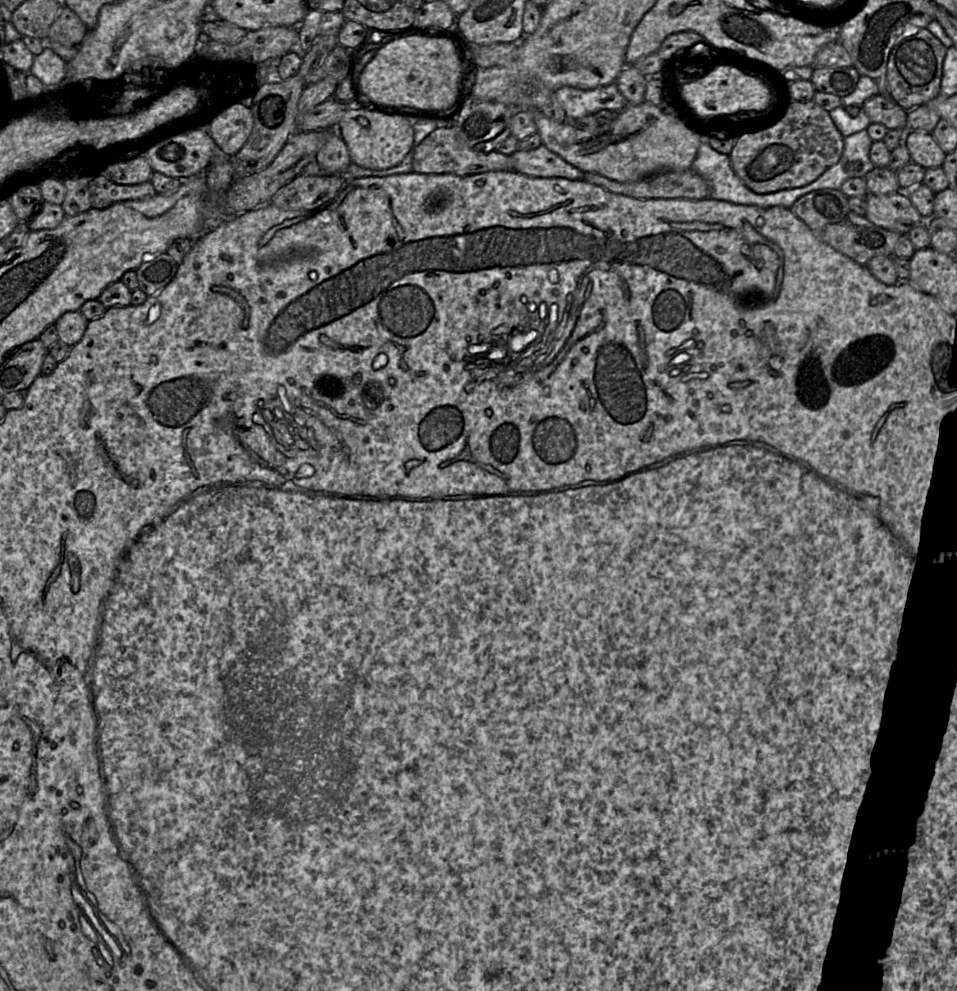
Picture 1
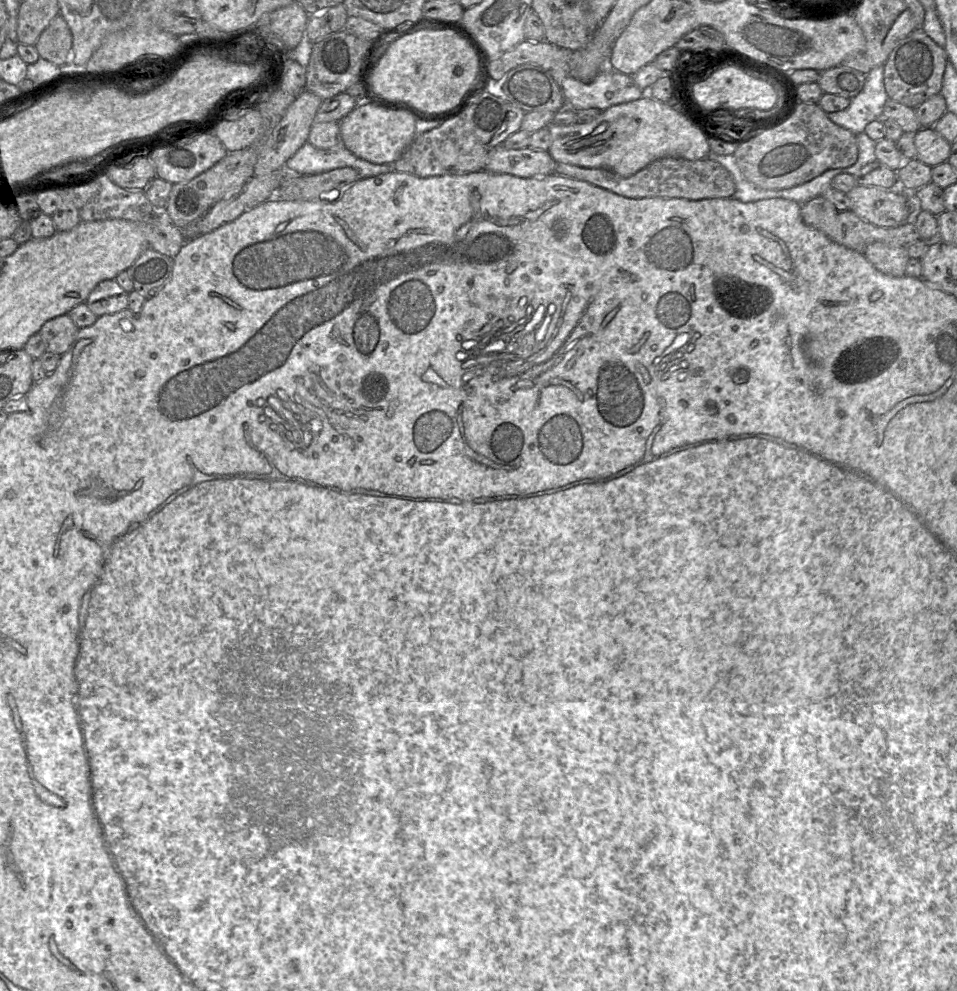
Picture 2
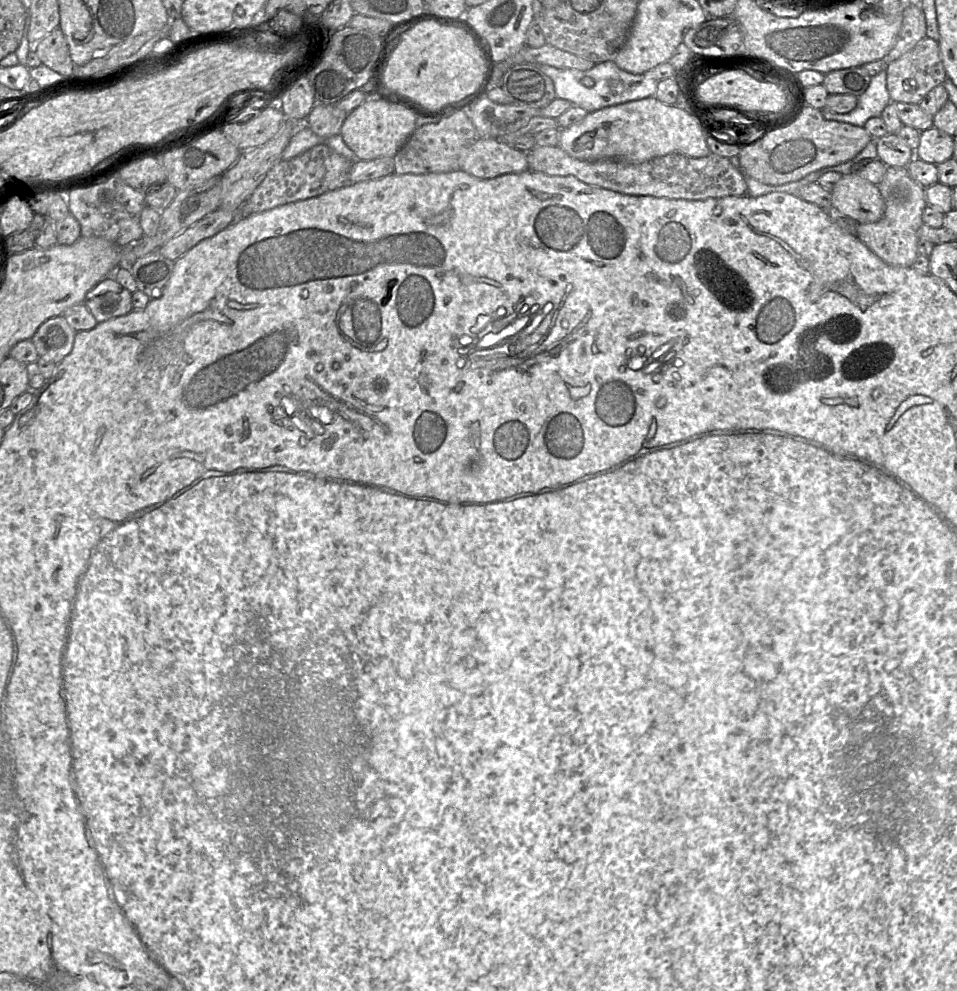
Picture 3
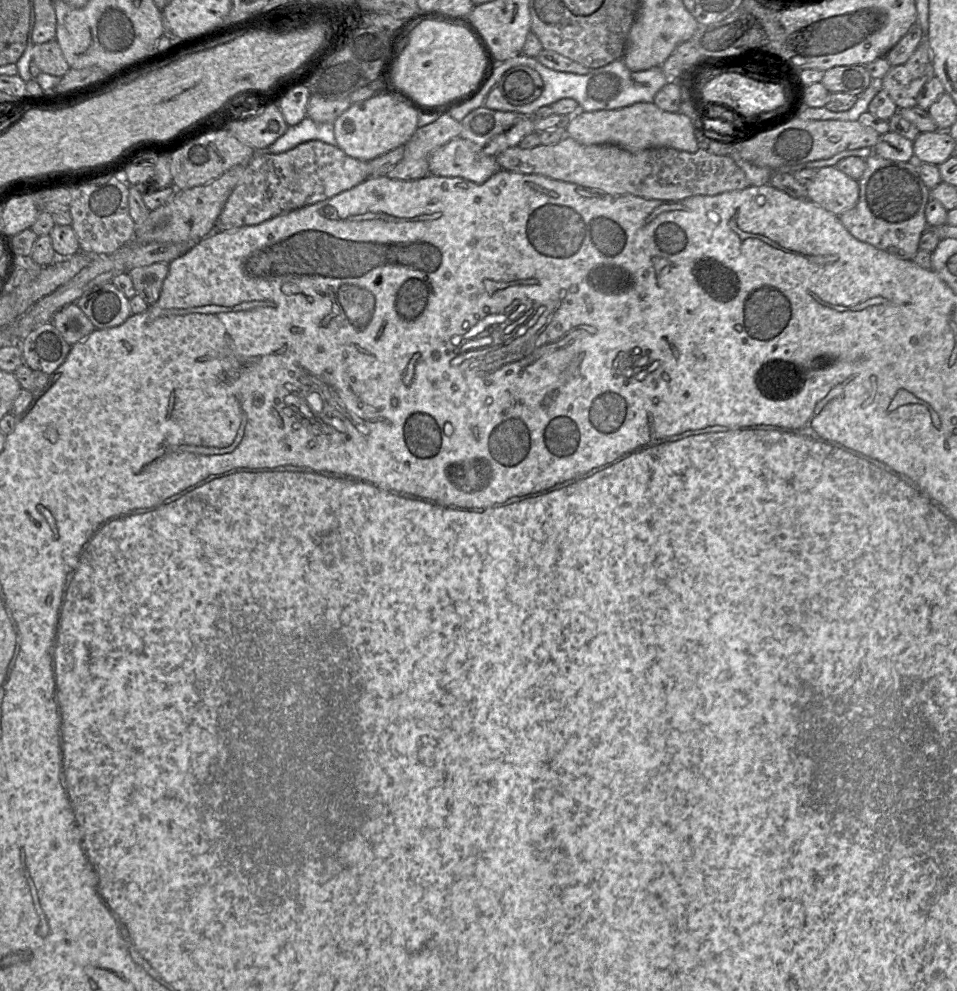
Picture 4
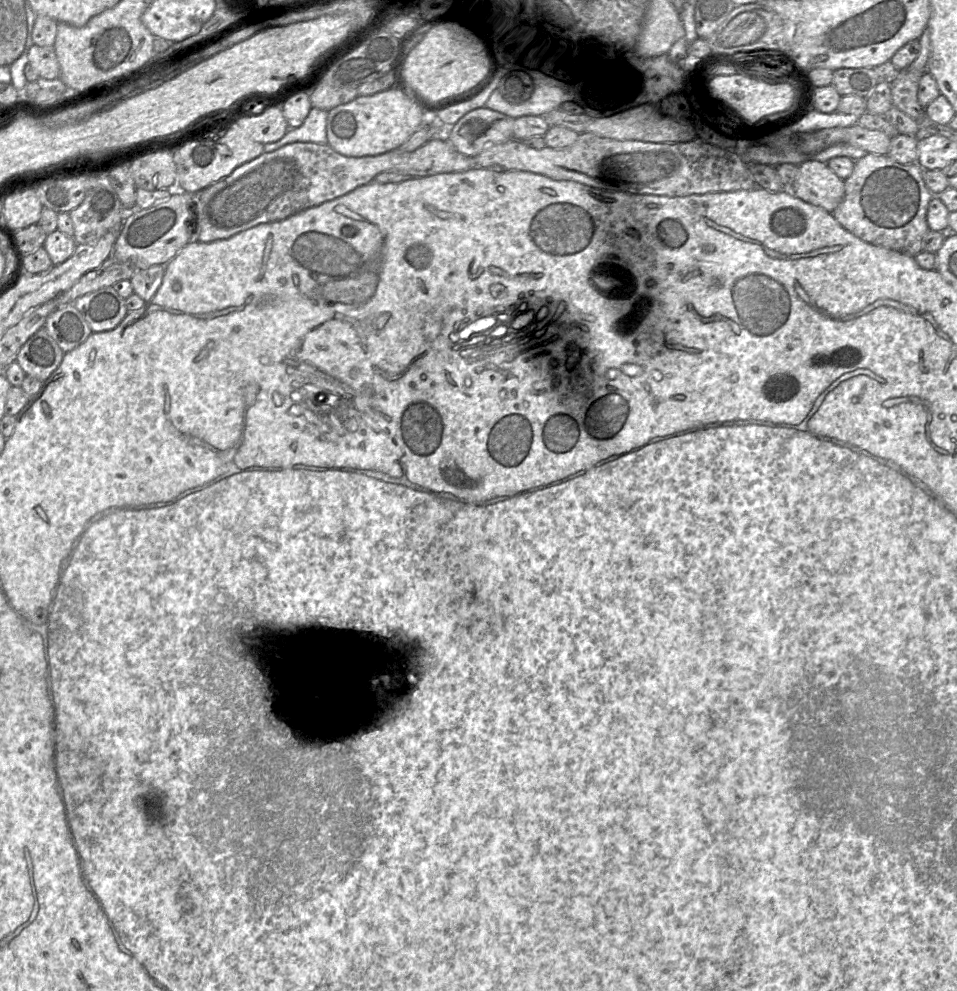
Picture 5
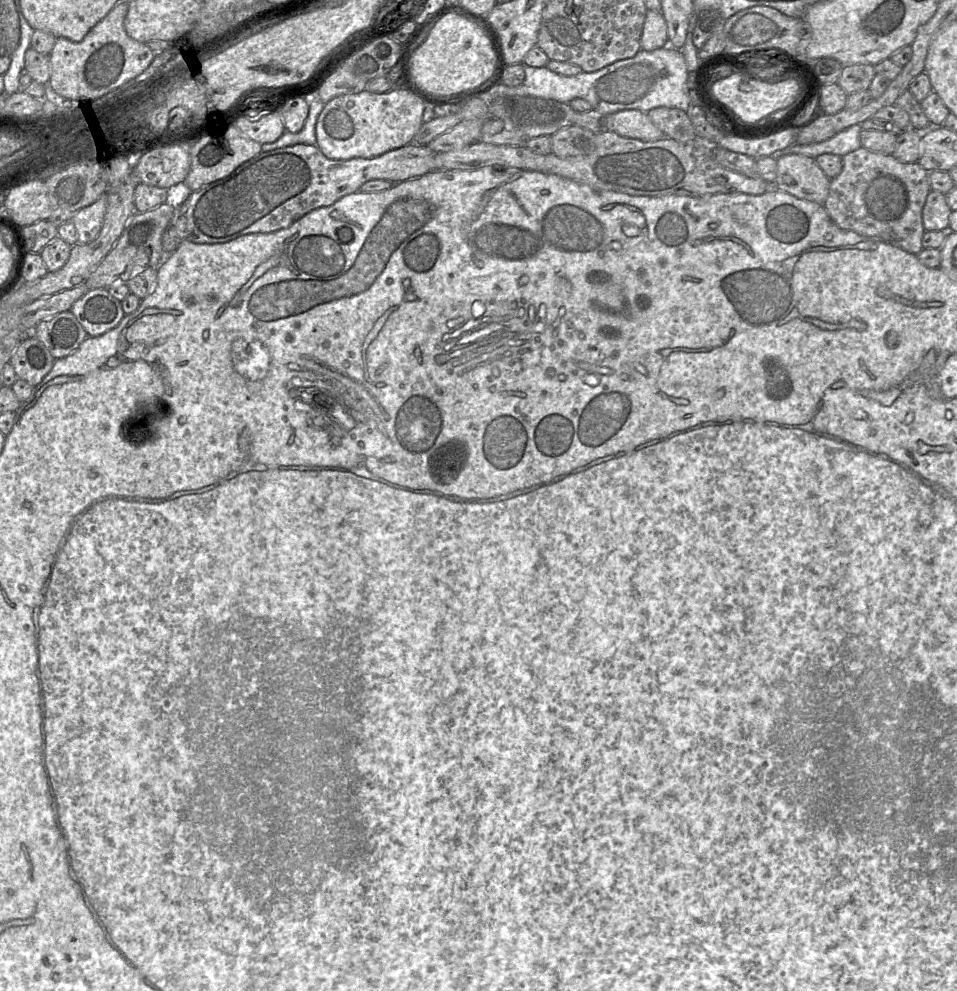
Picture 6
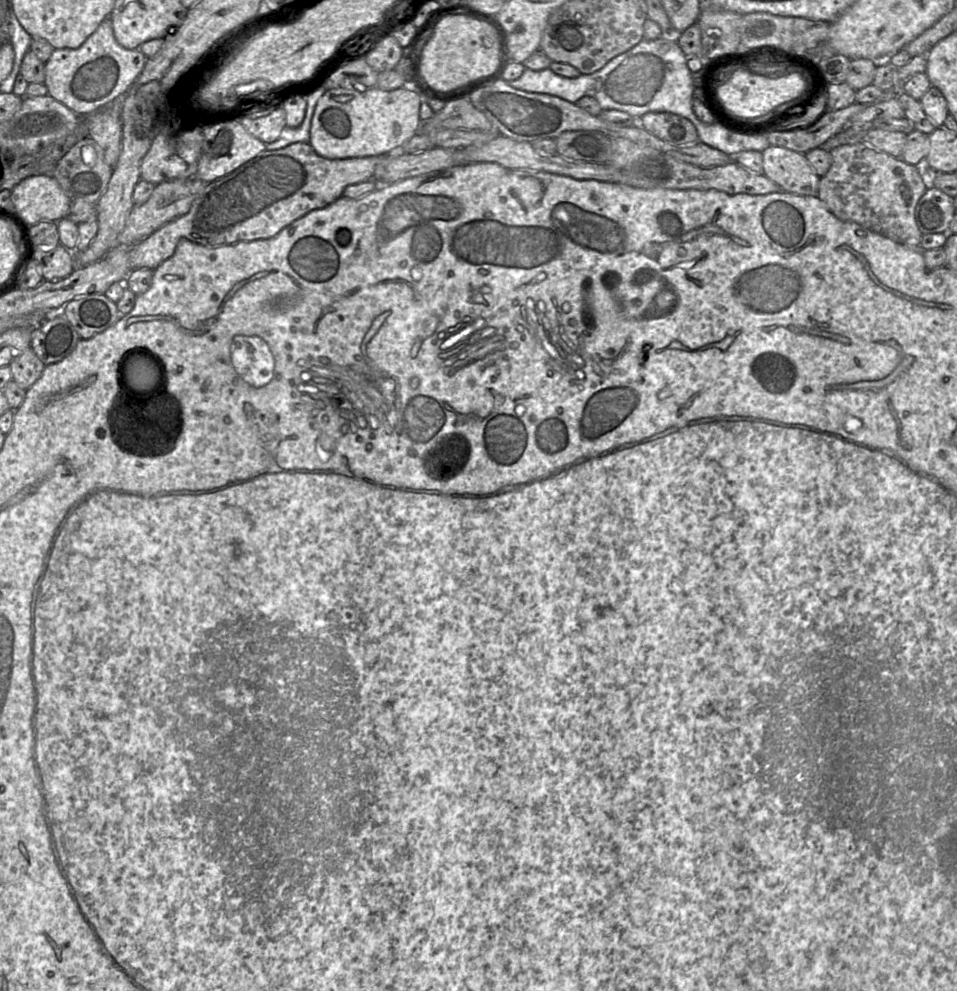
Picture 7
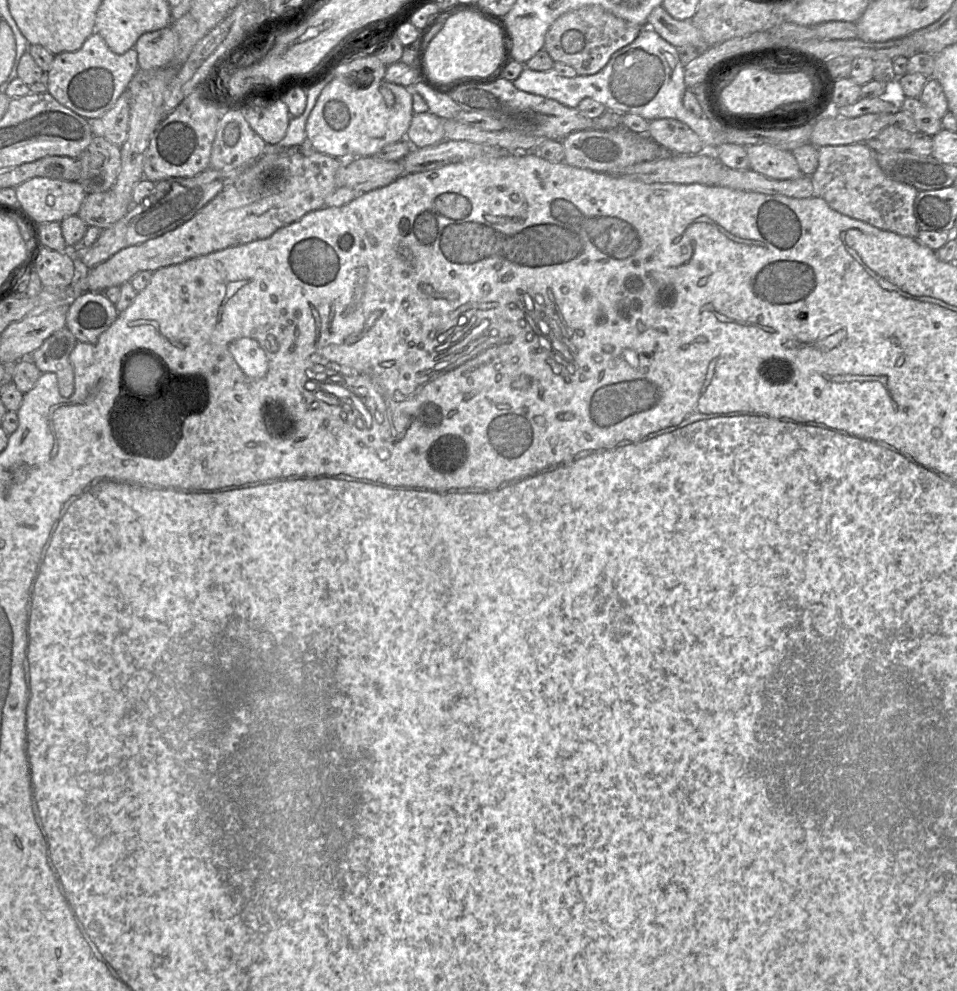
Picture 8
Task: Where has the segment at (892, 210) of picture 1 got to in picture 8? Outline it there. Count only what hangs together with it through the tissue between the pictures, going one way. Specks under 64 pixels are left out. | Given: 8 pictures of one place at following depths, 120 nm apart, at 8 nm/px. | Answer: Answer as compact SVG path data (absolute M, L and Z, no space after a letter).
M768 144L746 146L749 169L772 179L796 179L803 176L791 151Z

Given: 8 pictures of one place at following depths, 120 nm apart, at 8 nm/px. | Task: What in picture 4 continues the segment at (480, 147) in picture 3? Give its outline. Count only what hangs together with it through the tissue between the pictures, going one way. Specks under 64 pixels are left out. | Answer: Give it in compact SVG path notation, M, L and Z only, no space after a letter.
M456 137L429 157L429 174L462 177L477 184L500 170L495 156L485 155L474 143Z

